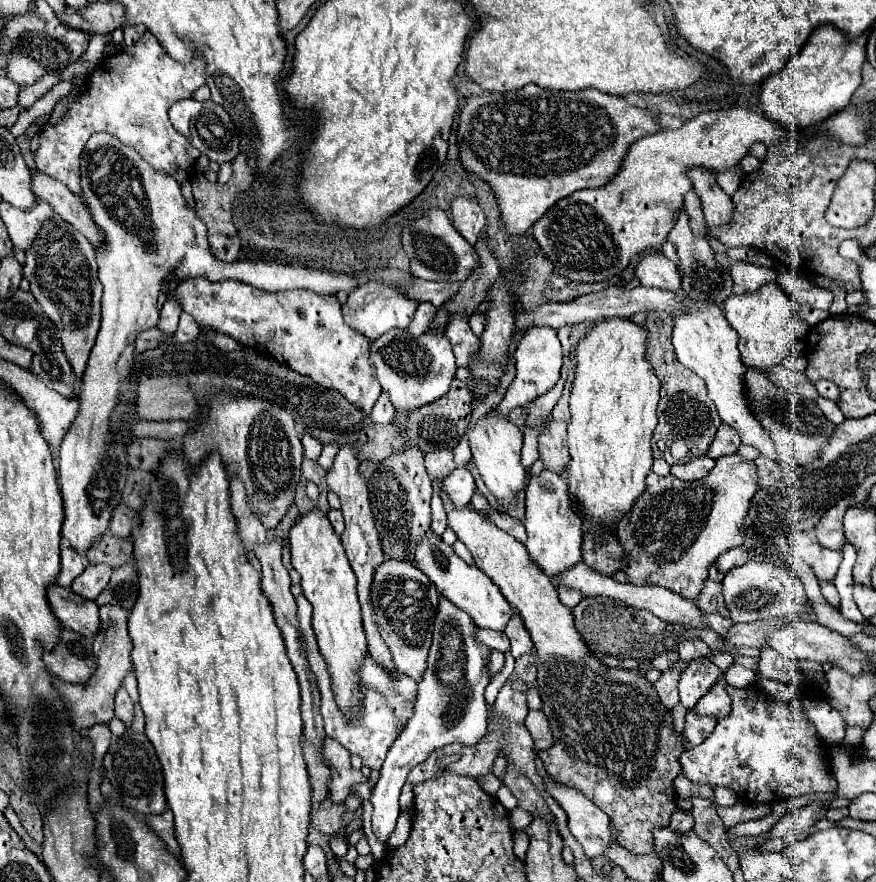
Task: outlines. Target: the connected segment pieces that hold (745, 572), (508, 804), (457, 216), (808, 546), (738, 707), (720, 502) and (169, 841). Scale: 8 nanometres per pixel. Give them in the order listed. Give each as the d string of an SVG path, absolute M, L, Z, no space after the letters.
M747 562L745 566L733 568L723 578L725 604L735 622L757 622L767 618L789 618L793 614L803 614L809 606L803 582L795 576L791 578L785 570L775 568L769 562Z
M501 786L501 788L499 788L497 798L499 798L499 802L501 802L509 812L511 812L513 808L517 808L517 798L511 794L511 790L509 790L507 786Z
M455 196L451 200L451 222L469 244L475 244L485 230L485 214L481 206L475 198L467 196Z
M797 534L791 542L797 544L803 560L813 568L813 572L819 580L825 580L825 582L835 580L839 564L843 560L843 552L823 548L815 538L811 538L807 534Z
M755 684L753 688L729 686L729 694L733 700L731 712L723 716L721 720L717 720L715 730L705 738L705 742L685 750L679 758L683 774L691 782L707 784L707 786L727 786L741 800L751 804L789 800L789 798L797 798L797 796L813 794L813 792L833 792L837 788L837 782L825 772L825 764L827 764L825 748L821 740L817 738L815 728L807 724L805 714L791 712L781 702L777 702L771 694L767 694L759 684Z
M741 454L717 458L713 470L697 482L683 482L671 474L657 476L651 472L641 500L617 526L617 538L635 562L625 570L629 582L655 582L695 600L707 578L707 568L717 556L743 544L743 520L755 492L757 466Z
M167 808L163 814L145 816L145 822L155 830L155 834L167 844L169 852L173 856L181 856L181 846L175 838L175 824L173 824L173 812Z

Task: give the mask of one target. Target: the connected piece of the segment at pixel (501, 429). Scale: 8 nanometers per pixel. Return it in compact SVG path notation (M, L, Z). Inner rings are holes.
M489 414L477 422L477 426L469 432L469 444L473 460L481 472L481 478L489 492L497 498L499 512L509 514L511 508L517 504L519 492L525 490L525 468L521 464L521 446L523 446L523 432L513 426L509 420L493 420Z

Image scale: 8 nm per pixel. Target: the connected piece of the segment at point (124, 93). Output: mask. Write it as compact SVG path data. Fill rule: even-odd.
M145 32L135 46L125 48L121 54L103 58L101 64L95 68L95 72L87 78L87 88L83 96L69 108L63 120L57 122L55 126L47 126L41 132L39 152L35 152L37 168L41 168L41 172L49 172L49 176L53 176L55 180L61 180L69 190L79 194L81 192L79 190L79 156L85 148L85 142L95 132L111 132L123 144L137 148L137 152L141 152L141 156L149 160L153 168L159 168L161 172L171 174L177 182L183 182L185 178L191 176L193 170L189 168L193 168L193 162L199 158L199 150L193 148L191 142L173 128L173 124L169 122L167 110L171 104L175 104L177 100L189 98L199 86L205 84L203 72L205 68L199 60L193 60L193 64L177 64L175 60L171 60L171 56L167 56L165 50L157 44L155 36L151 32Z

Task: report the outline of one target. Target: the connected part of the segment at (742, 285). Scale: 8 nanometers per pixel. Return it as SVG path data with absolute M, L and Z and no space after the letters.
M717 255L719 263L725 263L730 269L733 280L733 292L735 294L745 294L745 292L755 292L767 282L777 280L777 272L773 268L765 266L755 266L747 262L733 260L726 255Z

